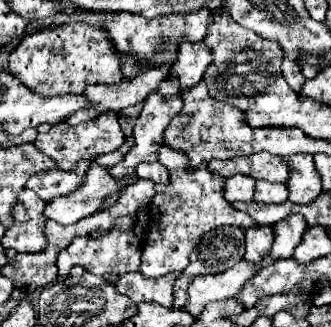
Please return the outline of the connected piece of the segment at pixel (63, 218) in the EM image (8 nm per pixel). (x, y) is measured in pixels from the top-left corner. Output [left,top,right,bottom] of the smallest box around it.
[44,163,138,225]

